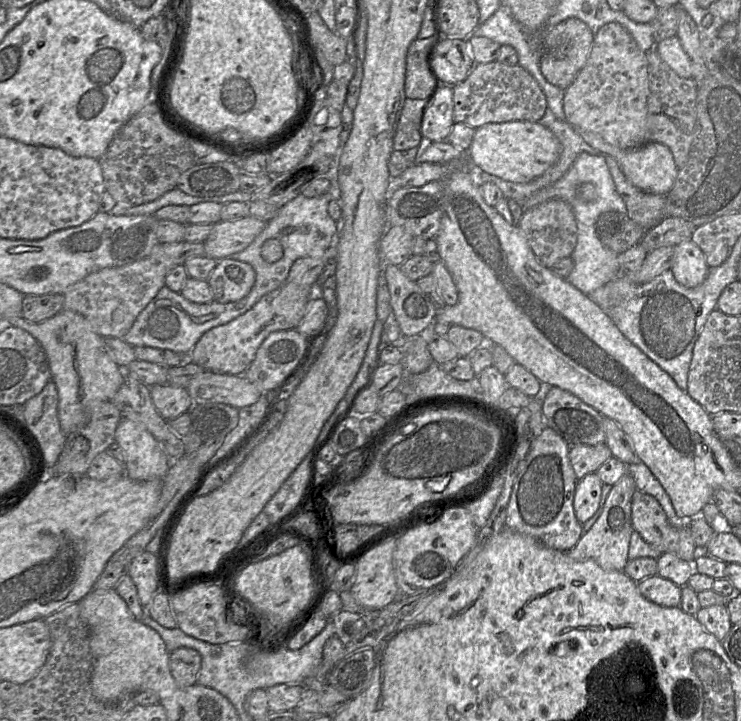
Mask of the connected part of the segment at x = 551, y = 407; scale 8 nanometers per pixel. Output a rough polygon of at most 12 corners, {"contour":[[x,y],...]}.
{"contour":[[566,390],[542,393],[546,425],[569,446],[606,443],[604,416]]}

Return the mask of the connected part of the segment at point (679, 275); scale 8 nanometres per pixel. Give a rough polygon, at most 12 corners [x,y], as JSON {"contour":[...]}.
{"contour":[[689,239],[674,247],[671,271],[678,283],[694,288],[709,266]]}

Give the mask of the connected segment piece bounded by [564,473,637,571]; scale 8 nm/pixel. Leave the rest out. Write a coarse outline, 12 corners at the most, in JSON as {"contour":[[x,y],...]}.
{"contour":[[628,473],[612,485],[590,530],[566,552],[606,570],[628,562],[632,496]]}

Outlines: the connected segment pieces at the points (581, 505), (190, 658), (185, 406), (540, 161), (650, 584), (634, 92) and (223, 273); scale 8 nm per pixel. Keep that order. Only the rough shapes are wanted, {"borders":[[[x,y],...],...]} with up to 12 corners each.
{"borders":[[[596,472],[577,481],[573,507],[581,524],[598,509]],[[181,647],[170,653],[180,687],[196,684],[201,655]],[[155,384],[150,393],[167,421],[194,405],[185,387]],[[539,122],[488,123],[468,149],[471,165],[527,183],[561,145]],[[658,575],[638,582],[649,601],[679,607],[681,587]],[[599,28],[565,121],[623,150],[647,141],[646,53]],[[217,260],[206,280],[214,300],[236,302],[255,283],[254,268]]]}

